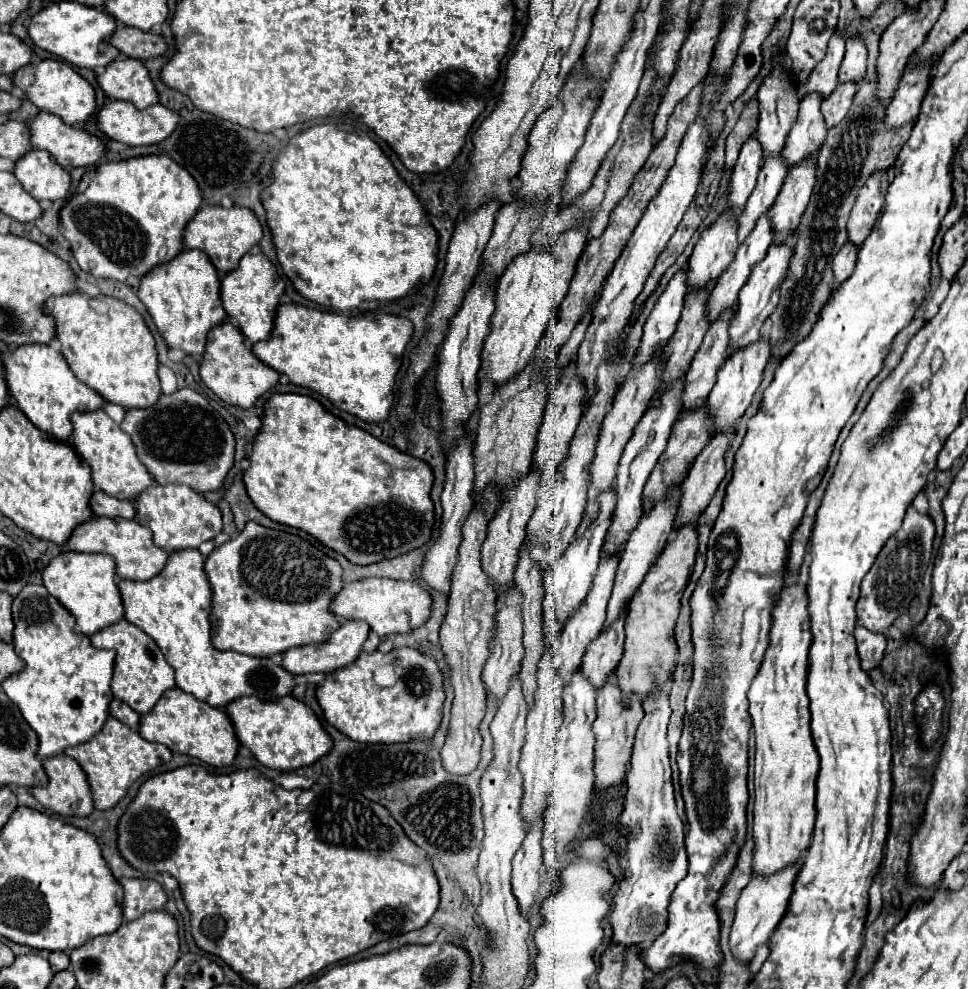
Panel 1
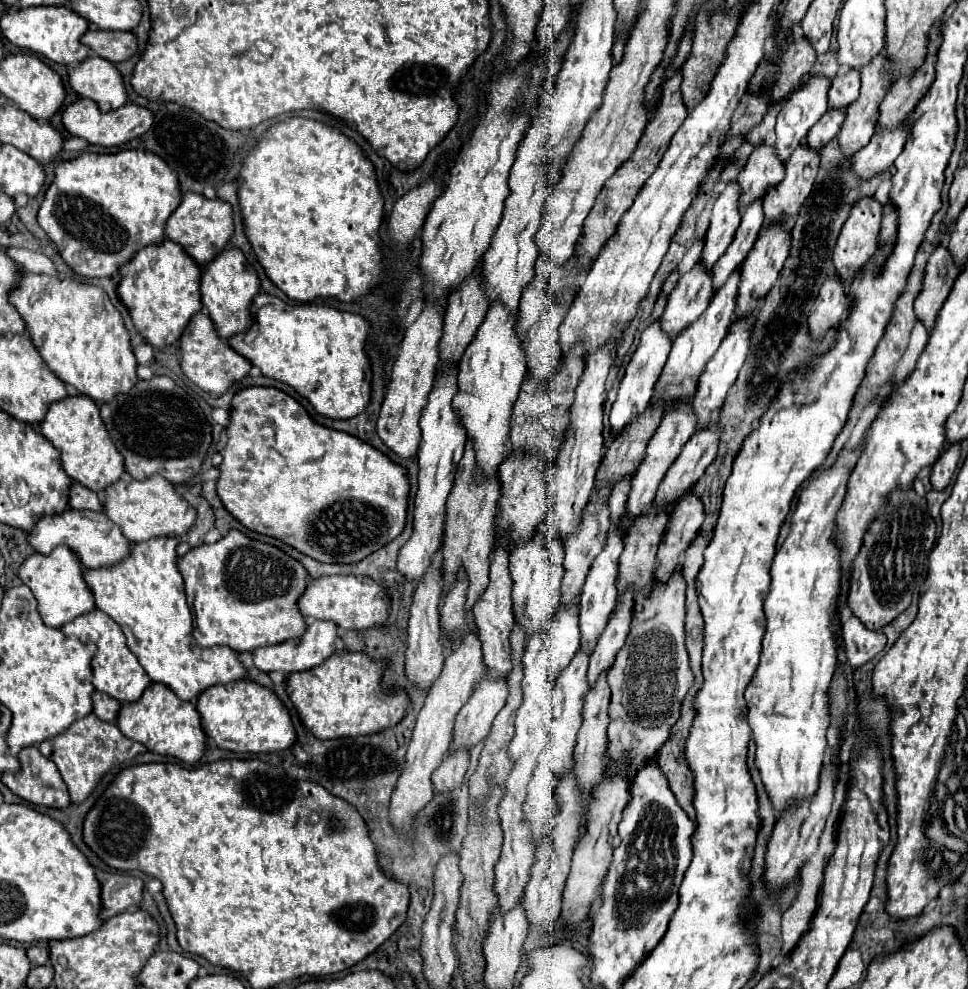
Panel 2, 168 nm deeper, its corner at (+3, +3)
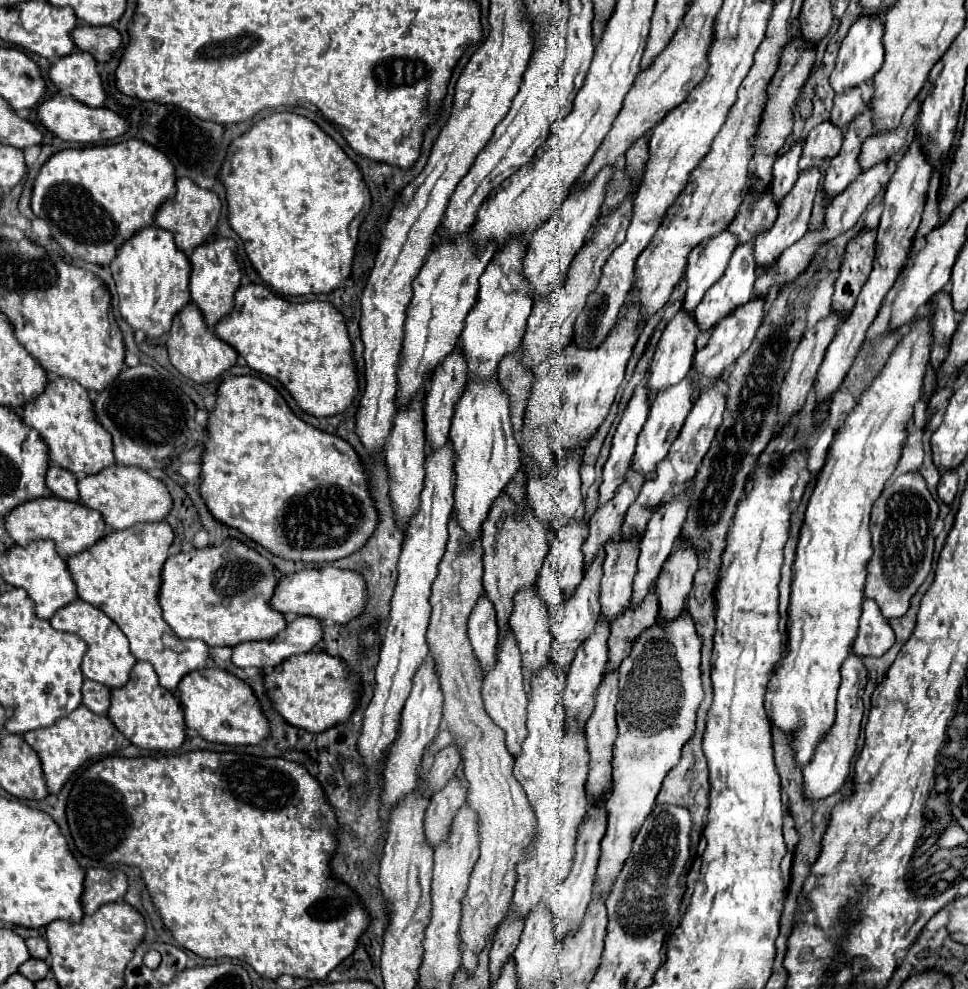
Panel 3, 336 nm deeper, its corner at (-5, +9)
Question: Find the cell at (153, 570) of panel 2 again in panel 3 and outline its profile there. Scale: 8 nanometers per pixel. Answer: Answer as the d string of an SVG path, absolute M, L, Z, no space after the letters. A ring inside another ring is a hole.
M139 523L139 527L127 531L113 531L93 549L69 557L67 567L71 575L75 575L79 597L105 611L127 635L131 653L139 661L151 663L159 675L159 683L165 689L175 691L185 675L203 671L203 667L207 669L211 657L207 643L175 637L163 619L163 609L159 605L161 571L169 557L171 543L173 529L169 523Z

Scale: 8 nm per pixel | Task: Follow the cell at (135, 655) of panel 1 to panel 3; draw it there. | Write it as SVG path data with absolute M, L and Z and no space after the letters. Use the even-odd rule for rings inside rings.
M77 599L75 603L71 603L71 607L63 607L63 611L57 611L49 623L55 629L71 631L71 633L79 635L89 645L89 649L83 657L83 675L87 679L103 683L111 689L123 687L131 679L131 671L133 671L137 659L129 651L129 641L127 641L125 633L117 627L115 621L111 621L107 615L103 615L103 611L99 611L91 603Z

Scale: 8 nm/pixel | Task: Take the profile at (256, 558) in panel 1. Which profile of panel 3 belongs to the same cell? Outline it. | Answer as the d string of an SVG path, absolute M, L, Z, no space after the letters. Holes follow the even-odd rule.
M229 537L219 547L171 555L163 567L163 595L159 595L159 601L163 617L179 639L201 639L209 647L235 647L243 641L271 639L287 627L285 615L271 607L277 585L277 567L253 547Z

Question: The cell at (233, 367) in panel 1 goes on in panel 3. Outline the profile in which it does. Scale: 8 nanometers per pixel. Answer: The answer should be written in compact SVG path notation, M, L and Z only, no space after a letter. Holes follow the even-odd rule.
M189 303L187 307L183 307L183 311L179 311L179 315L175 315L173 327L171 327L171 337L167 341L167 351L169 351L171 363L185 377L189 377L197 383L215 381L225 371L229 371L233 365L237 365L237 357L239 357L239 353L231 345L221 341L215 335L215 331L207 327L207 323L205 323L205 319L195 303Z

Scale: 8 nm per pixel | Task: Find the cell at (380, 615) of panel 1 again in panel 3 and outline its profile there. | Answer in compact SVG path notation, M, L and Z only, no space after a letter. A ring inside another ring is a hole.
M323 567L323 569L303 569L299 573L293 575L281 575L279 579L279 587L271 599L271 605L285 613L285 615L309 615L315 617L319 621L335 621L335 623L349 623L353 619L357 619L367 605L367 583L363 579L363 575L359 571L349 571L349 569L339 569L339 567Z

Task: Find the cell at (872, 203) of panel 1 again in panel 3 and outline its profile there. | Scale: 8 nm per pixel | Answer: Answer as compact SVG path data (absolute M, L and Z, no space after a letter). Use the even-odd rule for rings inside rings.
M867 229L855 235L845 247L833 293L833 307L835 311L843 311L843 317L851 313L861 287L869 279L875 257L875 239L877 229Z

